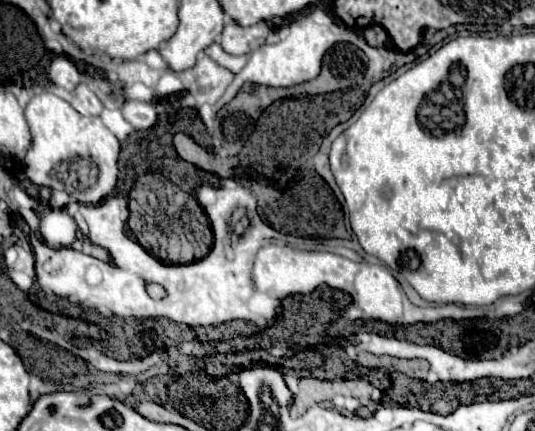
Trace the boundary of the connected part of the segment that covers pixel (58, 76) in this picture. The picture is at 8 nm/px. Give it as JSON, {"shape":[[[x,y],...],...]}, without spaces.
{"shape":[[[56,55],[52,59],[52,65],[50,65],[50,71],[48,71],[48,77],[54,85],[66,89],[66,91],[74,91],[80,83],[80,73],[74,65],[72,59],[68,59],[66,55]]]}

